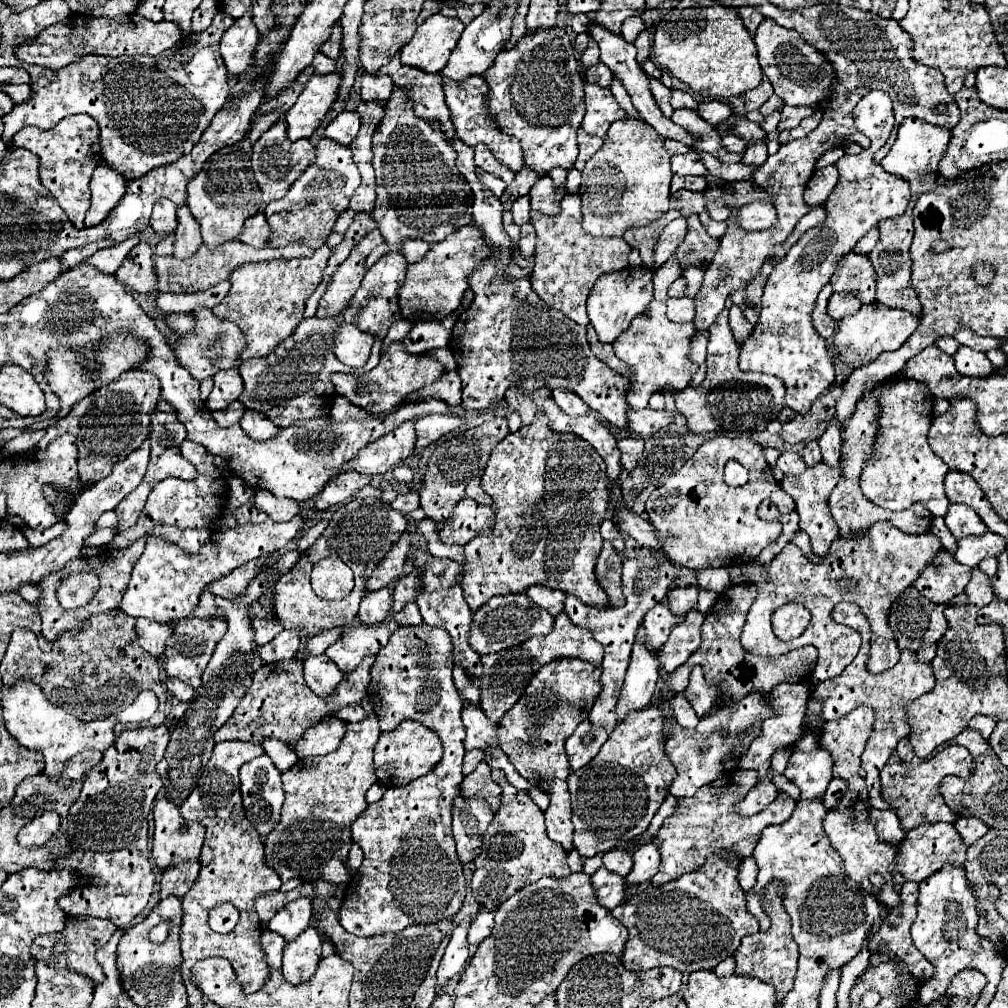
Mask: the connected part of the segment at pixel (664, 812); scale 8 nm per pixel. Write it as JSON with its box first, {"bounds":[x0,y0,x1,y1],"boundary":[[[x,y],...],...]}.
{"bounds":[655,795,677,819],"boundary":[[[667,795],[667,797],[665,797],[665,801],[663,801],[663,805],[661,805],[661,811],[657,811],[657,813],[655,813],[655,817],[665,819],[665,817],[673,815],[675,807],[677,807],[677,799],[675,799],[675,797],[671,797],[671,795]]]}

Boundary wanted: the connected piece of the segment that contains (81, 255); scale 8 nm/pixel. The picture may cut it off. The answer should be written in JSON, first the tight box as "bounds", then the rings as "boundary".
{"bounds":[61,239,115,269],"boundary":[[[103,239],[103,241],[89,243],[89,245],[79,247],[79,249],[69,249],[69,251],[65,251],[65,253],[61,255],[61,263],[63,263],[65,269],[71,269],[71,267],[75,267],[77,263],[83,263],[85,259],[89,259],[95,251],[105,249],[105,247],[113,247],[113,245],[115,245],[115,241],[111,241],[111,239]]]}

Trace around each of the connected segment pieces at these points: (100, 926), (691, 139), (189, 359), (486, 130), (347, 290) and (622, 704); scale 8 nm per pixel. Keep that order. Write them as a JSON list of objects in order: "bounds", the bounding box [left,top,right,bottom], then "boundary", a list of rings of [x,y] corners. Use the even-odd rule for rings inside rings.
[{"bounds":[31,917,117,985],"boundary":[[[67,917],[67,927],[61,933],[51,935],[39,935],[31,945],[31,957],[37,961],[47,963],[55,969],[69,969],[77,971],[81,975],[87,975],[95,985],[103,983],[105,975],[99,963],[95,961],[95,953],[109,941],[117,927],[107,919],[95,919],[95,917]]]},{"bounds":[591,25,697,155],"boundary":[[[591,25],[591,37],[597,41],[597,45],[599,45],[599,49],[601,49],[601,61],[603,61],[603,63],[621,79],[621,83],[625,85],[627,93],[631,95],[633,107],[639,111],[641,119],[647,121],[659,135],[665,137],[665,149],[667,149],[667,153],[669,153],[669,155],[681,155],[681,153],[687,151],[687,145],[693,147],[695,141],[697,141],[695,135],[691,135],[691,133],[687,133],[683,127],[675,125],[671,119],[667,119],[667,117],[659,111],[659,105],[655,103],[655,99],[653,99],[653,95],[651,95],[649,77],[641,71],[641,67],[639,67],[639,63],[637,63],[637,59],[635,59],[635,57],[637,57],[635,45],[627,43],[623,37],[613,35],[611,31],[607,31],[605,27],[599,27],[599,25]],[[679,141],[681,141],[681,143],[679,143]],[[683,143],[685,143],[685,145],[683,145]]]},{"bounds":[173,309,247,381],"boundary":[[[211,309],[195,311],[195,321],[197,321],[195,331],[191,335],[187,335],[187,339],[185,337],[175,339],[175,343],[173,343],[173,351],[179,357],[179,363],[183,367],[187,367],[189,373],[197,381],[213,377],[221,369],[239,367],[241,365],[241,353],[247,347],[247,341],[245,341],[245,335],[241,333],[241,329],[231,321],[215,317]]]},{"bounds":[443,75,525,173],"boundary":[[[475,75],[475,77],[467,77],[467,79],[463,79],[463,81],[447,79],[447,81],[443,83],[443,89],[445,89],[447,107],[451,109],[451,121],[453,121],[453,125],[455,125],[457,135],[461,137],[461,141],[467,143],[467,145],[471,145],[471,147],[475,147],[477,143],[485,143],[499,163],[503,163],[505,167],[511,167],[513,173],[519,173],[521,167],[525,165],[525,163],[523,163],[521,143],[519,143],[515,137],[505,135],[505,133],[497,127],[495,119],[489,117],[487,107],[485,107],[487,85],[483,83],[483,77],[481,77],[481,75]]]},{"bounds":[317,231,384,319],"boundary":[[[371,231],[355,245],[355,249],[347,257],[347,261],[335,271],[335,275],[329,283],[329,289],[325,291],[325,295],[319,303],[317,317],[335,319],[349,307],[349,301],[353,299],[355,291],[359,289],[359,285],[365,277],[365,257],[383,242],[384,238],[380,231]]]},{"bounds":[617,625,659,721],"boundary":[[[641,625],[631,653],[631,665],[627,669],[625,685],[617,701],[619,721],[623,721],[629,711],[645,709],[649,705],[657,679],[659,679],[659,663],[655,663],[655,651],[647,649],[647,645],[643,643],[643,625]]]}]

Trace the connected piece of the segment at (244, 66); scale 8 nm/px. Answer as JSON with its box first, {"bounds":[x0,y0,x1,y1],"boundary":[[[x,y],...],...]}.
{"bounds":[219,11,259,75],"boundary":[[[247,11],[221,37],[221,45],[219,45],[221,55],[231,75],[241,75],[253,67],[251,57],[253,57],[257,43],[259,43],[259,31],[251,19],[251,11]]]}

